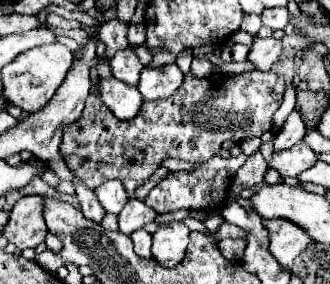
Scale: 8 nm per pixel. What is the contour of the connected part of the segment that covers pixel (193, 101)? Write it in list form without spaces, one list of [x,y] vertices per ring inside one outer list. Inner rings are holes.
[[[255,69],[241,75],[217,73],[205,79],[191,77],[189,73],[183,81],[183,89],[179,89],[175,97],[169,97],[167,101],[145,101],[139,115],[131,121],[117,119],[103,101],[99,101],[95,95],[89,95],[81,117],[63,129],[61,155],[67,167],[89,189],[99,187],[103,181],[119,179],[125,185],[125,191],[129,193],[129,197],[133,197],[135,191],[155,173],[155,169],[165,159],[183,159],[183,161],[203,163],[219,153],[223,141],[241,143],[251,137],[261,137],[265,131],[271,129],[271,117],[283,101],[283,91],[285,91],[283,77],[271,71],[261,73]]]

